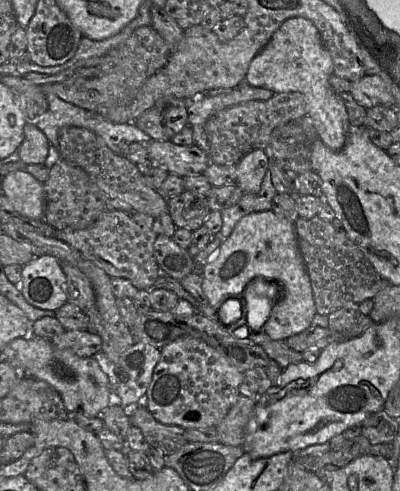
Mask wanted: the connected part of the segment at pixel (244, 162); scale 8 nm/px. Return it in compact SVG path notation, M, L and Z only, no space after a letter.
M255 149L236 164L237 183L243 192L257 194L269 169L270 160L262 149Z

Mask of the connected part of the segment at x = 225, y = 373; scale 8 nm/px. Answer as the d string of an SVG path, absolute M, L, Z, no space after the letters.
M182 337L161 348L160 360L142 403L156 420L165 425L177 425L184 429L216 427L240 395L242 381L243 373L216 348L200 338Z

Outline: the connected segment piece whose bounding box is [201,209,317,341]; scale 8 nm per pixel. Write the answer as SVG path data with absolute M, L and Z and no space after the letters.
M271 209L253 212L242 217L232 233L221 242L217 253L202 268L201 276L203 279L202 288L208 303L214 308L222 308L225 311L223 317L229 313L231 317L229 320L239 312L238 303L243 313L241 296L252 280L263 278L281 285L282 294L275 302L262 329L273 340L285 341L290 336L304 331L312 325L313 319L317 314L311 282L298 246L294 222L276 214Z

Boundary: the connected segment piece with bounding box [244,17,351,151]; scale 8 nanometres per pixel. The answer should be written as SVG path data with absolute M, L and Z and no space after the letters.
M294 17L284 21L268 44L252 59L244 82L254 87L271 90L274 93L301 93L306 102L306 116L312 119L318 138L331 150L338 151L345 145L351 123L342 99L329 84L332 74L333 62L321 41L317 28L306 18Z

